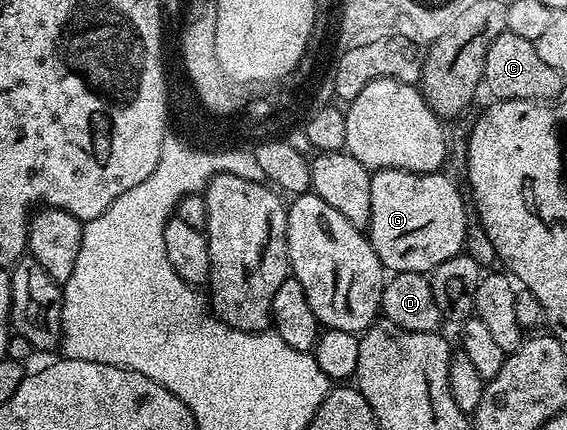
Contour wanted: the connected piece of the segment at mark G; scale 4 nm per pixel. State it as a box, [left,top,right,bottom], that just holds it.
[369,170,469,274]

